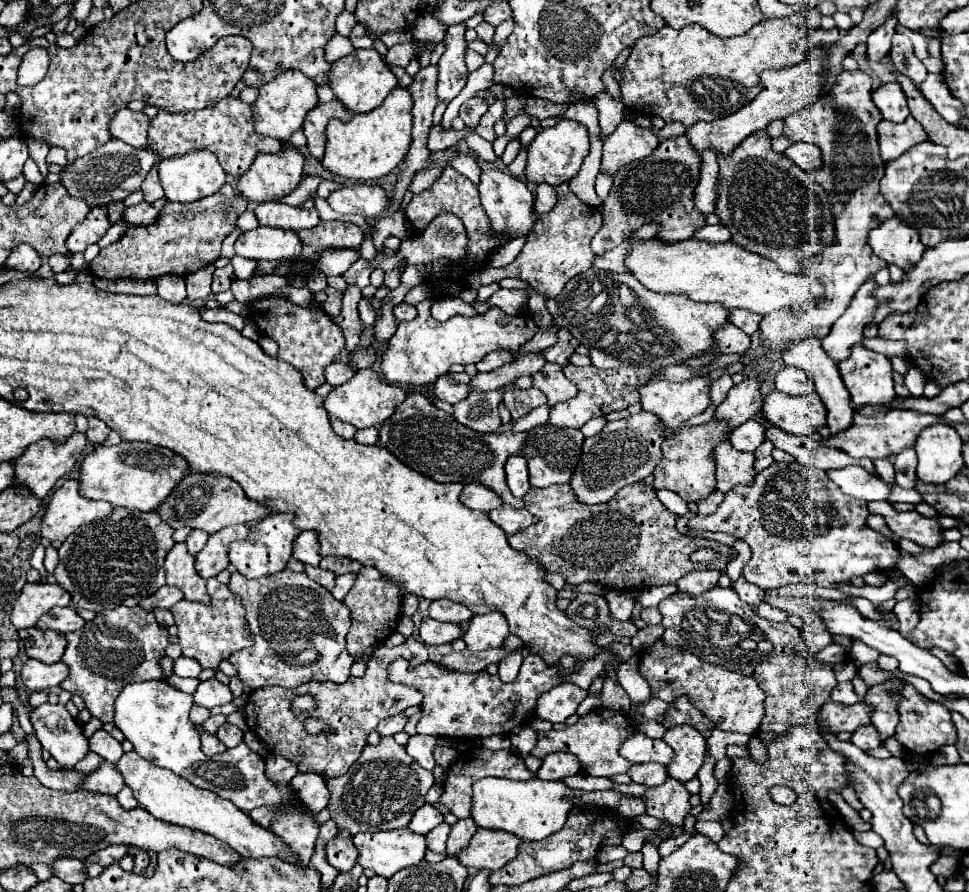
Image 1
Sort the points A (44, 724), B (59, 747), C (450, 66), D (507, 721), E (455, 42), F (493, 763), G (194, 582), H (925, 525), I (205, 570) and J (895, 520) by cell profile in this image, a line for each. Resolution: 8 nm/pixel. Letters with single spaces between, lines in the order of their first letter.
A B
C E
D
F
G
H J
I

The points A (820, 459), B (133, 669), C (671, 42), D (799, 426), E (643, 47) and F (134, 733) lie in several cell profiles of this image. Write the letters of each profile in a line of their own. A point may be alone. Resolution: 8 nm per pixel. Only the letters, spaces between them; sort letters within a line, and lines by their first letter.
A
B
C E
D
F

